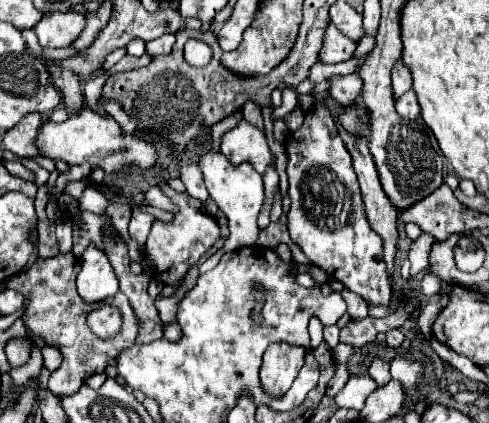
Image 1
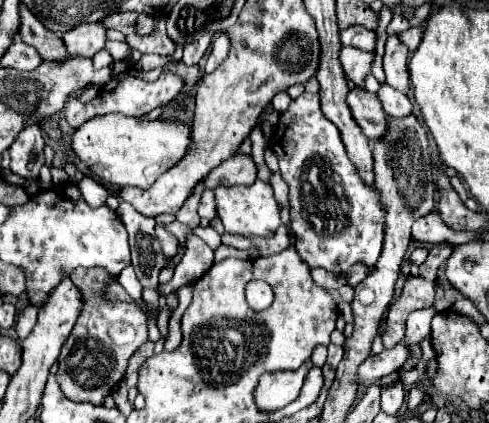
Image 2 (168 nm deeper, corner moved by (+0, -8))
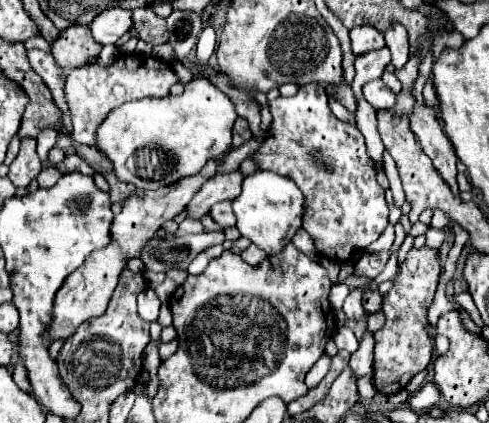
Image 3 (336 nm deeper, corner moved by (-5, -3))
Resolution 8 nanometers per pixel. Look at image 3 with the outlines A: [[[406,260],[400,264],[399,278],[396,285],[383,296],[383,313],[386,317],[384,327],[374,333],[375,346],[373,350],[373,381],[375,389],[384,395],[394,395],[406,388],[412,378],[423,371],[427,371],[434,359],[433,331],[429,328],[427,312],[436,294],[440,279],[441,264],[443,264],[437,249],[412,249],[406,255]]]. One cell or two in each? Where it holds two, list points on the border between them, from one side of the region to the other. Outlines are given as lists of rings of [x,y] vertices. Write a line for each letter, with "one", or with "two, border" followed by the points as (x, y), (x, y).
A: one

